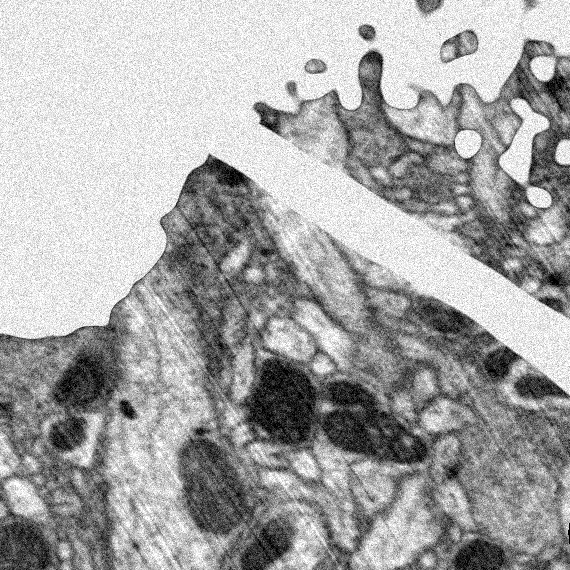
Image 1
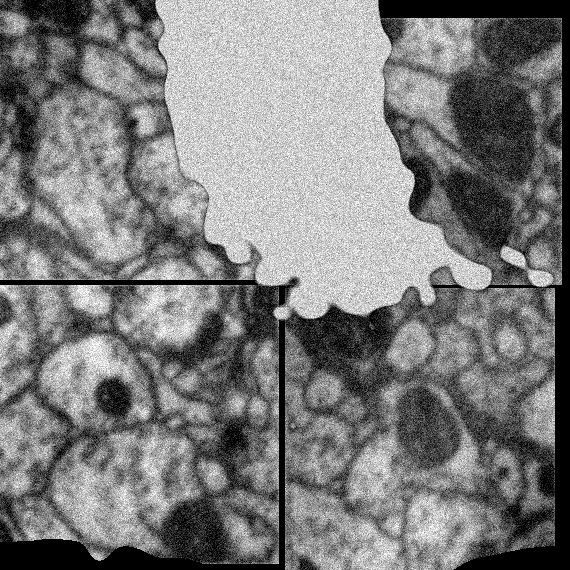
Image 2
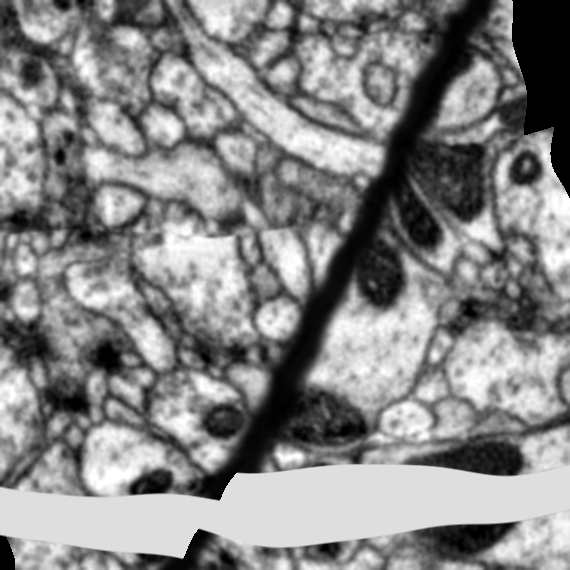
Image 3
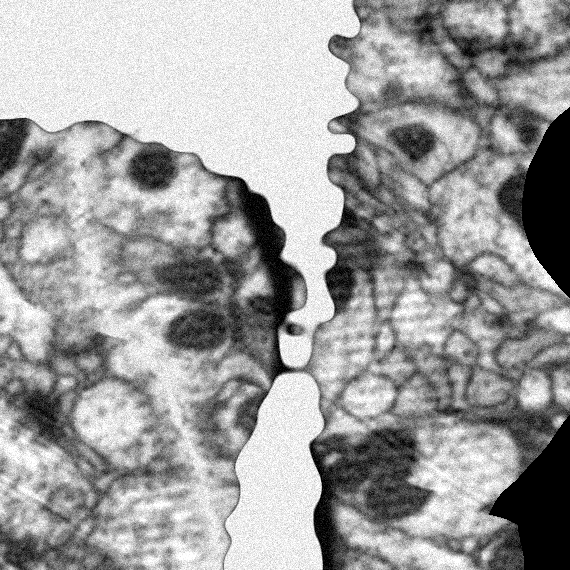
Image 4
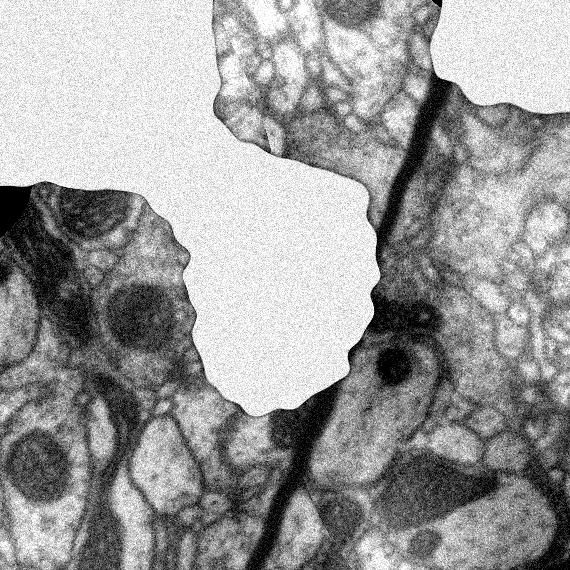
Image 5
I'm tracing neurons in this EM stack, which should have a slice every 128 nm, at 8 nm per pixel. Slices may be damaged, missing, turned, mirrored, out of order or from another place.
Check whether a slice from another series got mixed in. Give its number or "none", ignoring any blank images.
1

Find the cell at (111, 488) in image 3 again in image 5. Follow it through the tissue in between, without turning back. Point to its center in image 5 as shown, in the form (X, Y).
(161, 465)

